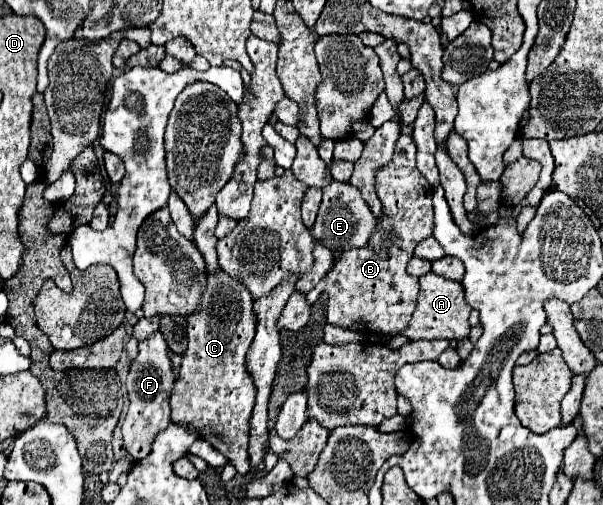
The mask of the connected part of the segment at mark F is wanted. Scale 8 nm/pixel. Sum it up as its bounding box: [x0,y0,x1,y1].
[122,331,174,461]

